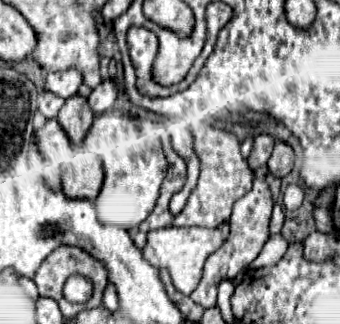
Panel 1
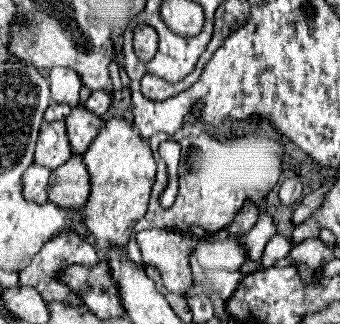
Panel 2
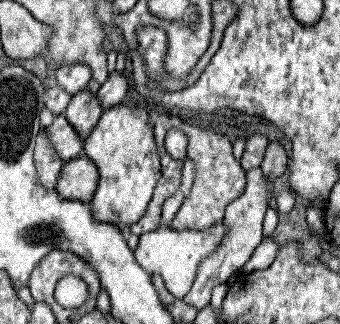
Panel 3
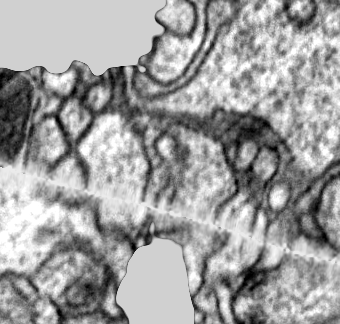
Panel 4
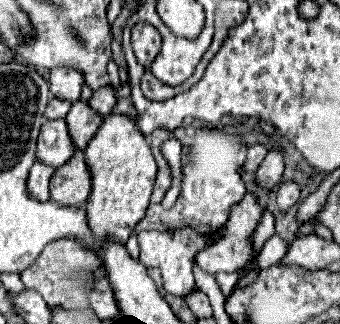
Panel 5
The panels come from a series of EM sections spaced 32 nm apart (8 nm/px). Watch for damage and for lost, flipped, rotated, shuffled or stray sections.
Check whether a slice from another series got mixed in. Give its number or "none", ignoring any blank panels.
none

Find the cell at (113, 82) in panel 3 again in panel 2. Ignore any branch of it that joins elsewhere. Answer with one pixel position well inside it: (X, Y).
(101, 101)

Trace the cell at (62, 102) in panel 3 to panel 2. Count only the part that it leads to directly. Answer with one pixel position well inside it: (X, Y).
(56, 111)

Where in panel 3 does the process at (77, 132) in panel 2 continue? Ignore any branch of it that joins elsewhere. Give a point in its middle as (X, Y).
(83, 112)

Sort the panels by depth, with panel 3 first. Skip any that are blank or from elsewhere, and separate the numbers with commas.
3, 1, 4, 5, 2

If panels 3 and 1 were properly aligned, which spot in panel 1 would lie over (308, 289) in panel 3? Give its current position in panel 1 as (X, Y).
(315, 286)

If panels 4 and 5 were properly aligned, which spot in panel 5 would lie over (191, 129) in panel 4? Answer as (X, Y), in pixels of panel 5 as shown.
(199, 130)

